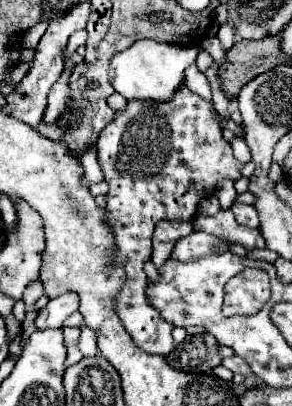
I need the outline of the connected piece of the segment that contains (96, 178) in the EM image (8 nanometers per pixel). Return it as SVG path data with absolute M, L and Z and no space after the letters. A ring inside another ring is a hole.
M90 148L86 150L86 156L80 158L82 166L84 166L84 174L82 174L82 184L86 188L90 188L92 184L96 182L102 182L104 176L102 176L102 170L100 170L100 164L98 164L98 158L96 158L96 148Z

